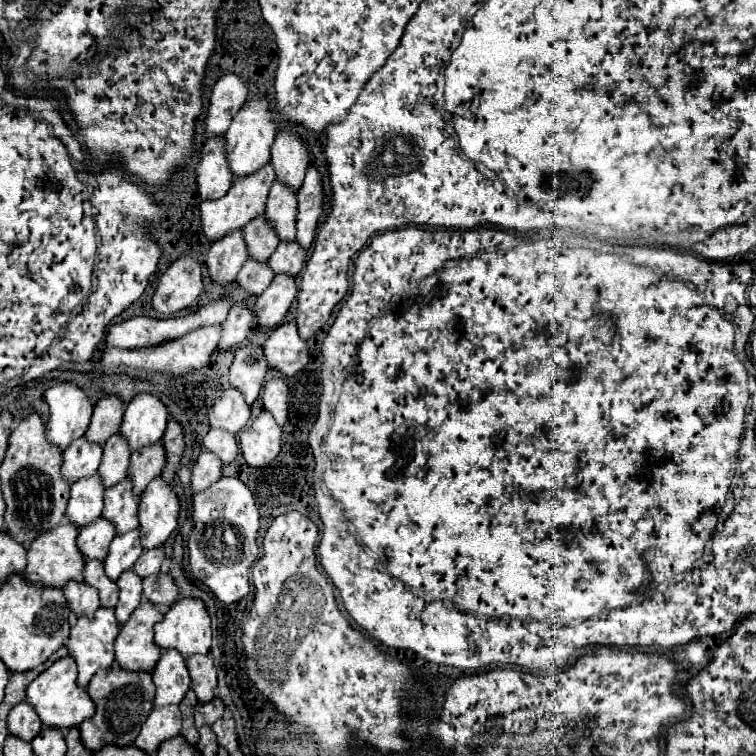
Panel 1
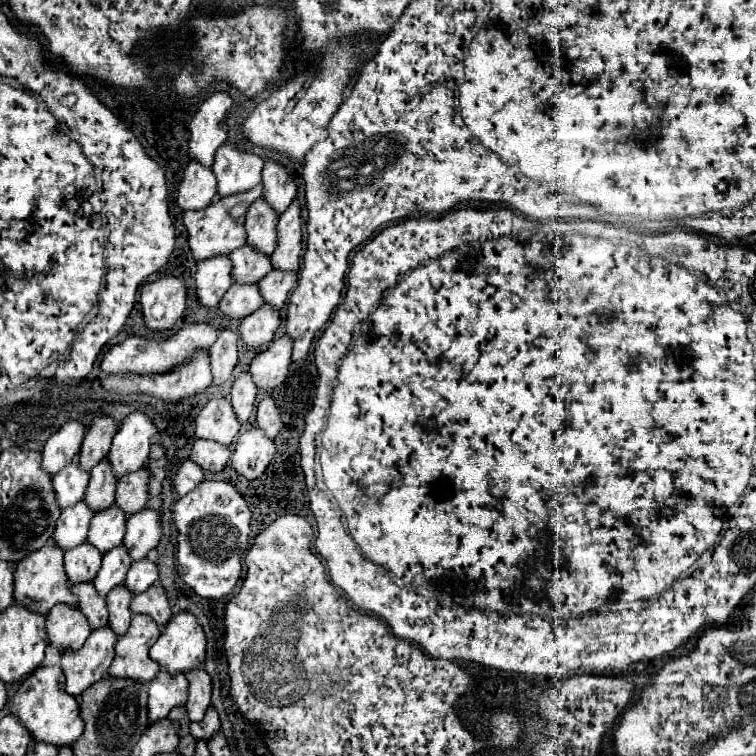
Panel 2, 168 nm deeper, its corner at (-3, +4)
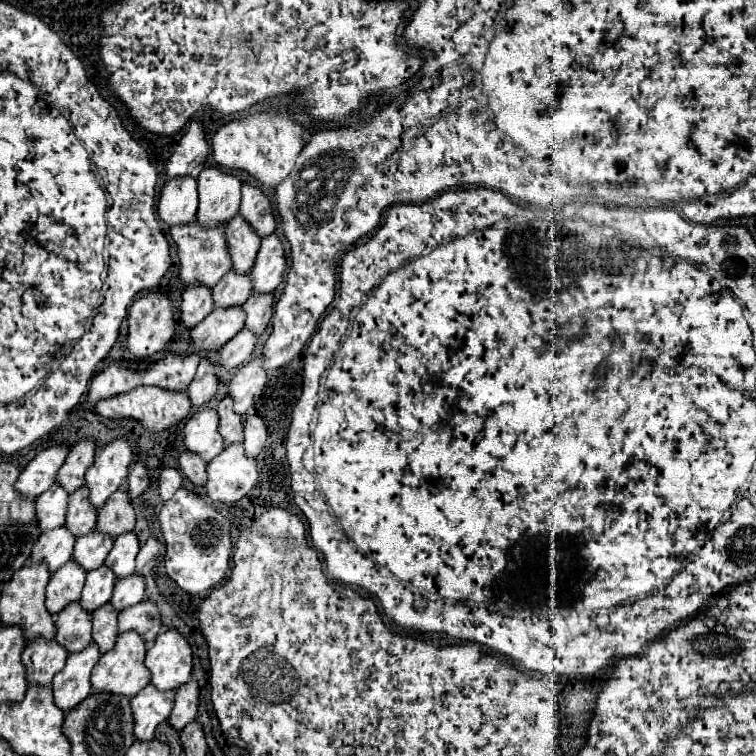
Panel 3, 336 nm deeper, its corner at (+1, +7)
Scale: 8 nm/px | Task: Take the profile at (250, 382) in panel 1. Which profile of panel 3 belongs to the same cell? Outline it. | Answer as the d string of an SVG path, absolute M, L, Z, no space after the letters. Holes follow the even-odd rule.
M225 395L225 399L217 407L217 413L219 413L219 433L223 435L227 445L243 441L243 421L231 409L231 405L233 405L231 395Z

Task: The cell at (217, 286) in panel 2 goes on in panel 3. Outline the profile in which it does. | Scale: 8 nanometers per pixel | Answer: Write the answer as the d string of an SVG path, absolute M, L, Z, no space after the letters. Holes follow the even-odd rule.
M191 285L191 289L183 291L183 303L181 303L181 321L193 329L199 321L203 321L213 309L213 297L211 289L205 285Z

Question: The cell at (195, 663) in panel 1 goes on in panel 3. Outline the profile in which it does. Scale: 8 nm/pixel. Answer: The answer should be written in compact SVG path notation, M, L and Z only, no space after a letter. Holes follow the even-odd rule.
M197 681L183 683L177 689L177 699L175 699L175 707L173 707L173 713L169 717L169 723L175 729L183 729L189 721L193 721L197 717L197 707L199 707L199 685L197 685Z

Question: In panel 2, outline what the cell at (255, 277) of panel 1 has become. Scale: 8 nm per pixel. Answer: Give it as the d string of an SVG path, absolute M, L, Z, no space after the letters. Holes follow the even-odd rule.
M233 284L227 290L227 294L223 296L223 300L219 304L219 312L223 312L223 316L229 318L231 322L237 322L237 320L243 320L245 316L249 316L251 312L255 312L261 304L263 304L263 298L259 296L257 286Z

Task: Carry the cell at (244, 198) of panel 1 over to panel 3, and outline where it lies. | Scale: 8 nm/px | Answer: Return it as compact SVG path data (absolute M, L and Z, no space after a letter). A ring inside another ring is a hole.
M191 221L191 225L175 225L171 227L171 237L177 243L181 271L179 277L183 285L189 283L205 283L215 287L217 281L231 269L231 259L227 257L227 241L223 241L223 229L199 229L199 221Z

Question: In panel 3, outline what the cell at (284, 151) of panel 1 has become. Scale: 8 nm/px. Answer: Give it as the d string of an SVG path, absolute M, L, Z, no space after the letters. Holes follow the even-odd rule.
M245 183L243 185L243 199L239 213L251 223L251 227L261 235L269 235L275 231L275 215L273 215L273 201L265 195L265 191L257 185Z

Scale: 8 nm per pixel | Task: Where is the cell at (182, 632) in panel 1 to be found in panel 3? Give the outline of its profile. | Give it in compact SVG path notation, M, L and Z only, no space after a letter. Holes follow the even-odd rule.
M165 629L147 649L145 665L151 671L151 683L161 689L177 689L191 679L193 651L177 629Z

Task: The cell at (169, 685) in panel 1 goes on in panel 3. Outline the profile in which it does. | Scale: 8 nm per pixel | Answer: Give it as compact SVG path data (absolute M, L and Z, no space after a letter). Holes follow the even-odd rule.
M147 685L131 699L137 739L149 741L155 735L155 727L169 719L175 703L175 693L175 689L171 689L171 693L159 693L159 689Z

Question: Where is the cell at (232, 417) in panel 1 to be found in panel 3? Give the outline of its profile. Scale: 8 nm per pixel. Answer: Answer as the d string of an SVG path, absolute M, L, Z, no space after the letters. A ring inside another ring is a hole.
M199 409L185 423L185 447L211 461L225 449L223 437L219 437L219 415L215 409Z

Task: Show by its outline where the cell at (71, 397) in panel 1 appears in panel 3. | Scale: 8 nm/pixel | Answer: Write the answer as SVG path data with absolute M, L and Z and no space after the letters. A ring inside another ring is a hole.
M67 443L53 445L39 451L19 475L15 487L27 497L39 497L43 491L47 491L55 483L55 473L67 459L69 451L71 447Z

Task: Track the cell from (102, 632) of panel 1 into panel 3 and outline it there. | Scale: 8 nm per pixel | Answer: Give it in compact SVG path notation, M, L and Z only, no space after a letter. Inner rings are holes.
M93 643L87 645L87 649L79 653L71 653L67 657L65 669L59 671L51 681L57 707L61 707L63 711L69 711L91 693L89 679L91 679L91 671L97 665L99 657L101 653Z

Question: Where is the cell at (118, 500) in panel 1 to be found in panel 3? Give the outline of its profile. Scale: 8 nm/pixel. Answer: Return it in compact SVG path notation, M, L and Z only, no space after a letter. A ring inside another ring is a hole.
M91 531L75 541L73 557L83 569L91 571L91 569L97 569L99 565L103 565L111 547L113 547L113 539L107 537L107 533Z

